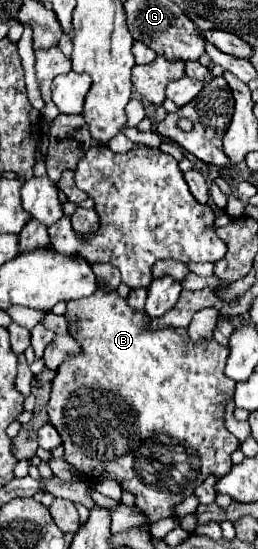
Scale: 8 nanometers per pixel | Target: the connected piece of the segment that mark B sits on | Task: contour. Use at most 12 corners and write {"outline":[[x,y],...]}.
{"outline":[[68,302],[64,460],[150,520],[232,468],[228,348]]}

